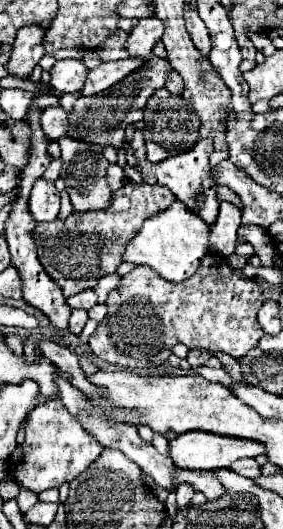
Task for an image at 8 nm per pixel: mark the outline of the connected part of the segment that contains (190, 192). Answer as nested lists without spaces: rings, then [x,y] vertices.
[[[135,130],[131,148],[133,148],[135,156],[139,158],[139,170],[141,170],[141,176],[147,184],[157,184],[157,186],[169,188],[171,194],[179,202],[183,202],[187,208],[191,208],[195,214],[199,214],[207,224],[215,222],[215,218],[219,214],[219,200],[217,200],[217,194],[215,194],[215,182],[211,180],[211,164],[209,164],[209,156],[213,152],[211,140],[199,140],[193,150],[189,150],[185,154],[171,156],[171,158],[159,162],[159,164],[153,164],[145,158],[145,144],[143,144],[141,130]]]

